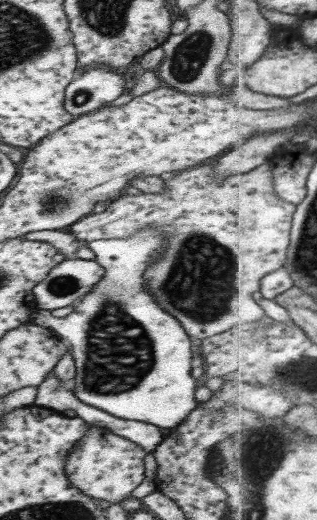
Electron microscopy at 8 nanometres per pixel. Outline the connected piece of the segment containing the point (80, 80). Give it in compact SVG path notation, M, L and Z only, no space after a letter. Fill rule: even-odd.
M106 67L77 72L65 86L63 109L74 118L94 112L118 98L122 86L123 75L107 71Z

